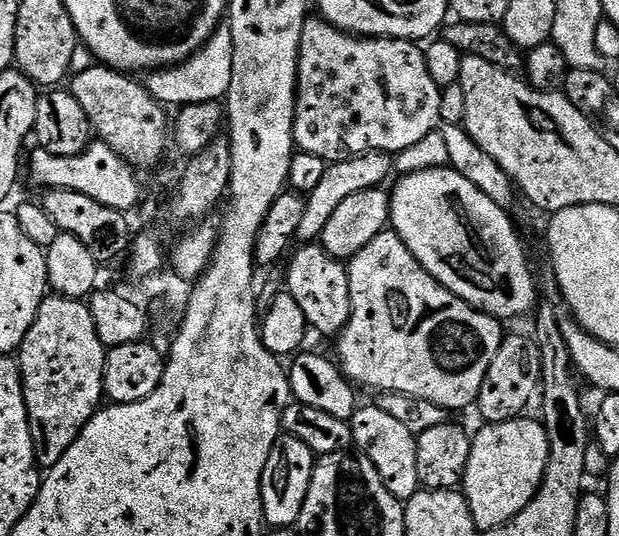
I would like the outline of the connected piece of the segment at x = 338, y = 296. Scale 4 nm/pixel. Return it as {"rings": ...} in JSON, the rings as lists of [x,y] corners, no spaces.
{"rings":[[[305,243],[297,247],[298,250],[292,258],[292,265],[288,268],[288,286],[286,282],[287,295],[298,302],[302,314],[306,314],[306,322],[313,333],[321,332],[324,336],[339,337],[344,328],[350,322],[352,303],[350,302],[350,278],[345,261],[336,260],[319,243]]]}

